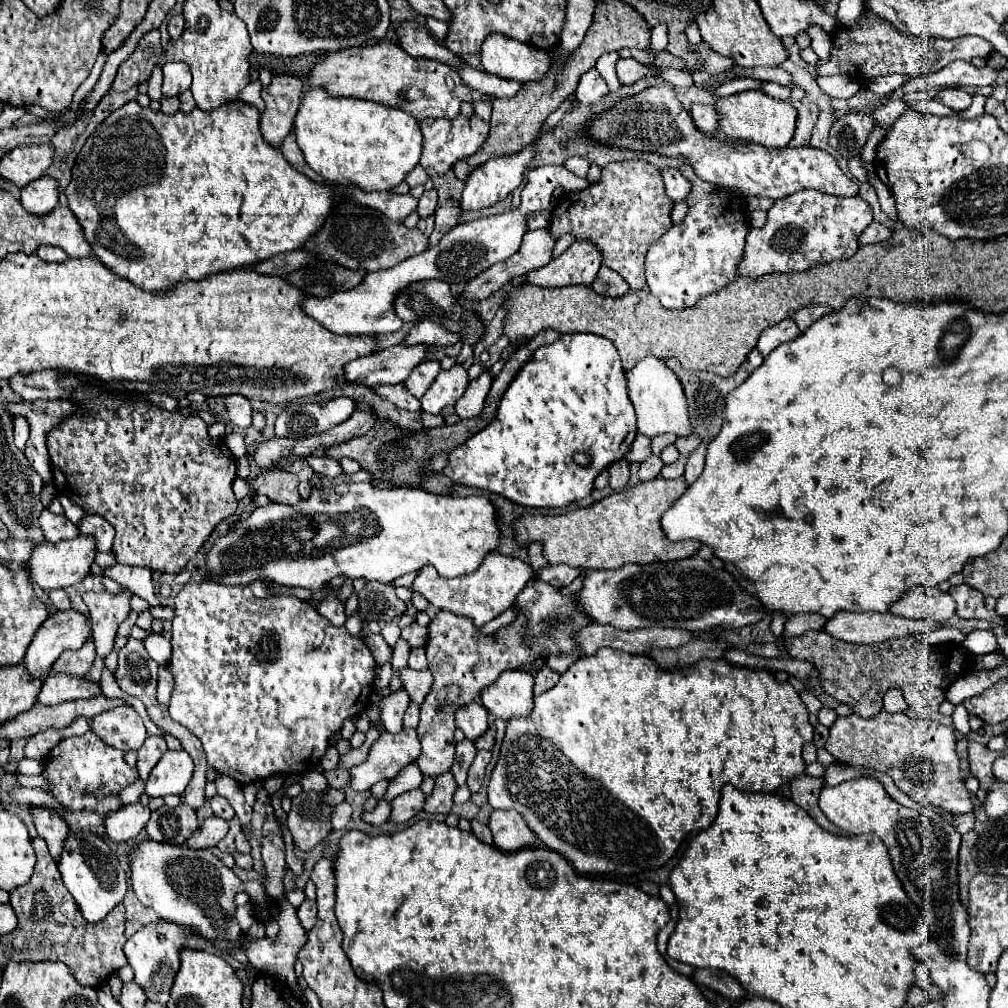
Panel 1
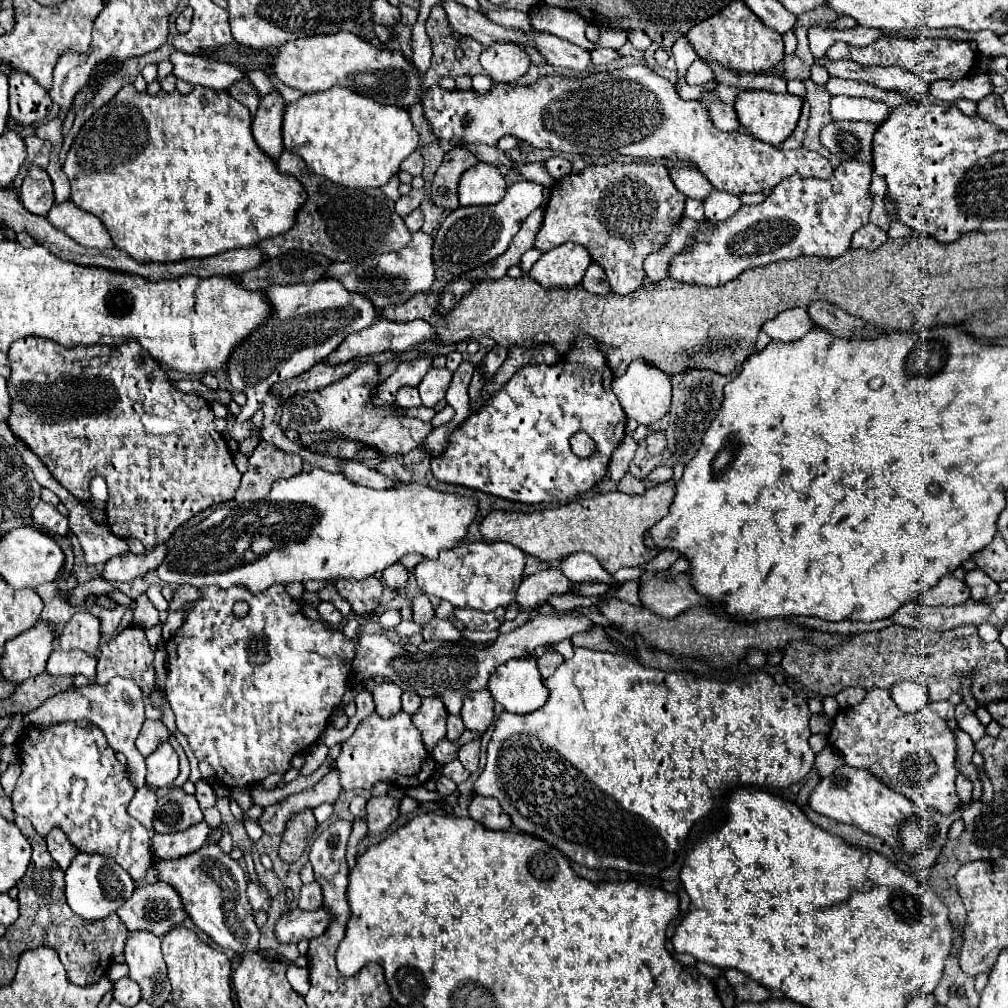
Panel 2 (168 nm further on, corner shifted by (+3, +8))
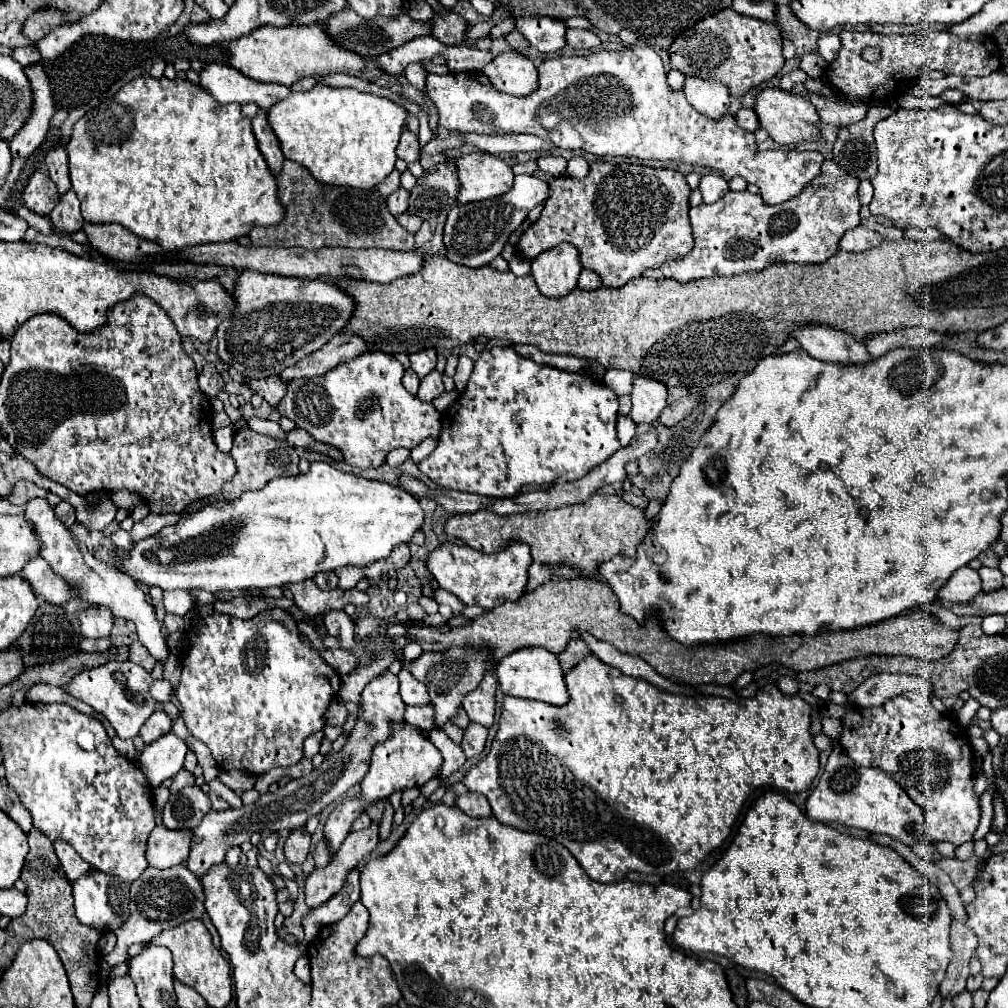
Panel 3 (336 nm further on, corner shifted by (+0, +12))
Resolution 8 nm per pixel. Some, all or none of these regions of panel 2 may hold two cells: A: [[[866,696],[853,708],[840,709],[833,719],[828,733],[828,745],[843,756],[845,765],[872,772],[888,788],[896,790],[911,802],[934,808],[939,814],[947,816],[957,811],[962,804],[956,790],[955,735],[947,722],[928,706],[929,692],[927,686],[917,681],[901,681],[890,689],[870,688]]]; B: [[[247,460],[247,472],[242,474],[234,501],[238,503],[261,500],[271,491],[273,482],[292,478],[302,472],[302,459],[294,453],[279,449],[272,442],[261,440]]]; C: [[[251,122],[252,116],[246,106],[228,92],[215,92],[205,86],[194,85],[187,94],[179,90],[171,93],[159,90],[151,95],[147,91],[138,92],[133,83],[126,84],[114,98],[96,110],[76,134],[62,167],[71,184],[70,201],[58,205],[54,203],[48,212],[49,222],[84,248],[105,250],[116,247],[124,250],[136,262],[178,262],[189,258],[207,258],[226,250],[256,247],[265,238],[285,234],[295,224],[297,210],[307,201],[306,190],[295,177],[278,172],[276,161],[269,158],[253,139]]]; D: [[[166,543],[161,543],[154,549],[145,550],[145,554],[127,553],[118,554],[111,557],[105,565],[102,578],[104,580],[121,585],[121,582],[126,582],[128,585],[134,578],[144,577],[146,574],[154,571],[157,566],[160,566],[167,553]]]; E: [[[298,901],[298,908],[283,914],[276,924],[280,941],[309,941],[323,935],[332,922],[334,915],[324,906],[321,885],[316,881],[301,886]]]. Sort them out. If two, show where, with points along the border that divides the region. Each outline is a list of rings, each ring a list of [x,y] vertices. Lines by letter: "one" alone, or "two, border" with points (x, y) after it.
A: two, border (888, 690), (890, 699), (904, 711), (915, 711), (926, 705)
B: one
C: two, border (70, 201), (98, 217), (115, 246)
D: one
E: two, border (323, 905), (321, 904), (312, 910), (300, 909), (298, 906)

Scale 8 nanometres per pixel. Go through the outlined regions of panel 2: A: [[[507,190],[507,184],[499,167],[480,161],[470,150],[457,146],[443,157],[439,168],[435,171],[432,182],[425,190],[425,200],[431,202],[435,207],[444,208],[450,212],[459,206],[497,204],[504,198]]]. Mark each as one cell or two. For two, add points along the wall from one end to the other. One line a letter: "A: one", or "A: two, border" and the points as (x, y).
A: two, border (479, 161), (471, 165), (458, 179), (457, 200), (460, 205)

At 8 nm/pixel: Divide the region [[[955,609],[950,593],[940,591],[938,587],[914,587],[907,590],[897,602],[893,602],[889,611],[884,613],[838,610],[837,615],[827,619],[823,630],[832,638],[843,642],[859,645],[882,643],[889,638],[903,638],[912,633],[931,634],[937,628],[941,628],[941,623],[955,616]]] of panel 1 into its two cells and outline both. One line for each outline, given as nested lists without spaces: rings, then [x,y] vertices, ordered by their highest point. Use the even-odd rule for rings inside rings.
[[[914,587],[893,602],[889,612],[910,620],[944,623],[955,616],[955,609],[950,593],[940,591],[938,587]]]
[[[838,610],[837,615],[827,619],[823,630],[832,638],[837,638],[843,642],[867,645],[877,642],[882,643],[885,640],[889,640],[889,638],[903,638],[912,635],[912,633],[931,634],[937,628],[941,628],[941,623],[929,620],[910,620],[910,618],[891,614],[889,611],[884,613],[858,613]]]

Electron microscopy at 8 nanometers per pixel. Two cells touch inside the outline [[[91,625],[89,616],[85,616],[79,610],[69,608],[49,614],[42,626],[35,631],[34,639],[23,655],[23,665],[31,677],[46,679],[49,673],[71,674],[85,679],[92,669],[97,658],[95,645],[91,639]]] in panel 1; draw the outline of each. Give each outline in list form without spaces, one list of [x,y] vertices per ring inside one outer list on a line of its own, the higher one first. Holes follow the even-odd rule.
[[[69,608],[49,614],[42,626],[35,631],[34,639],[31,639],[26,655],[23,655],[23,665],[26,666],[27,673],[30,673],[31,677],[46,679],[60,654],[65,650],[79,650],[86,644],[87,639],[91,639],[91,634],[89,616],[85,616],[79,610]]]
[[[87,639],[86,644],[79,650],[65,650],[60,654],[54,665],[51,667],[51,673],[71,674],[75,677],[85,679],[92,669],[92,665],[97,658],[93,639]]]

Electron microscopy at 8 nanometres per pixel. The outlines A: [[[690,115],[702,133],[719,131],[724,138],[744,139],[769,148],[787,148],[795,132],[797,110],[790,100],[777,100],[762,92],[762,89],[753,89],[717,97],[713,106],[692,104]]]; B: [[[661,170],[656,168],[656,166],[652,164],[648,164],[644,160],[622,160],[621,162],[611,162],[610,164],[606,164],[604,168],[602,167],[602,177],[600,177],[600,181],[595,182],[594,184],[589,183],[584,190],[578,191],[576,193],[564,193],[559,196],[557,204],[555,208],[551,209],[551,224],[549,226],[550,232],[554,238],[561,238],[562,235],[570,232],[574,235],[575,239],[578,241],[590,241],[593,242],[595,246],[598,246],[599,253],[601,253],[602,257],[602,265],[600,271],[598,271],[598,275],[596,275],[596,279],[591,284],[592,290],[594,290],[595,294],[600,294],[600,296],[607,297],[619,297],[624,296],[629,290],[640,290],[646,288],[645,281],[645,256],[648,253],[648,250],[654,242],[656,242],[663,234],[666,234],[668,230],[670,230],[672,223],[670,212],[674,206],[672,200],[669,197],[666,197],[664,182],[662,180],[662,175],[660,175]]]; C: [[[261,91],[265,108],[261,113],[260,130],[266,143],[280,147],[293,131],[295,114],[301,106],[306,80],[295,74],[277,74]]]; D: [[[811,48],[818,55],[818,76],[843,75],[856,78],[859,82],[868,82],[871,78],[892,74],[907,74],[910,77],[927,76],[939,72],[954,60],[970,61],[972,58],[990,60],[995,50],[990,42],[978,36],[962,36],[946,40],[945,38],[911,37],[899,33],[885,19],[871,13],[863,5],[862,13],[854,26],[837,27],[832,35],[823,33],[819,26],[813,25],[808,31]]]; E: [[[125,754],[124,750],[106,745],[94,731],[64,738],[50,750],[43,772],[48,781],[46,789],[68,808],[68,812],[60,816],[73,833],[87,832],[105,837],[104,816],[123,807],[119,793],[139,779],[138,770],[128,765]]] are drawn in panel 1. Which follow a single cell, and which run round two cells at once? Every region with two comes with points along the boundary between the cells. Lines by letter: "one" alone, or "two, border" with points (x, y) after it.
A: two, border (713, 105), (716, 110), (718, 130)
B: two, border (603, 266), (606, 265), (613, 269), (631, 288)
C: one
D: two, border (831, 35), (828, 58), (825, 62), (817, 65)
E: one

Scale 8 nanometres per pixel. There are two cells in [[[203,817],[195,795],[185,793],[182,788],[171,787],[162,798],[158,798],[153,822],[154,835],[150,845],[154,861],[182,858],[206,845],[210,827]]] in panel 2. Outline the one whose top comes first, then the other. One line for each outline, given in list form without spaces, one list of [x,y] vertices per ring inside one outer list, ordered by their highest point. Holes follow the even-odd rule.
[[[171,787],[162,798],[158,798],[153,822],[153,832],[159,834],[181,832],[182,830],[187,830],[190,826],[199,824],[199,821],[204,821],[203,817],[202,808],[195,795],[185,793],[182,788]]]
[[[199,821],[181,832],[154,833],[150,845],[154,861],[173,860],[195,853],[207,844],[209,831],[208,823]]]

